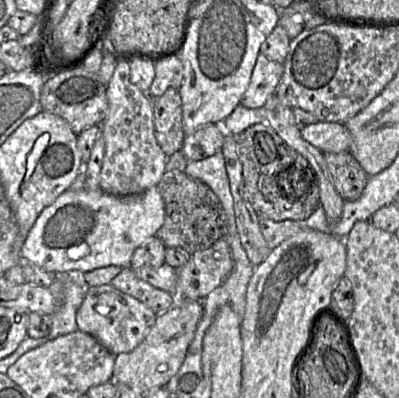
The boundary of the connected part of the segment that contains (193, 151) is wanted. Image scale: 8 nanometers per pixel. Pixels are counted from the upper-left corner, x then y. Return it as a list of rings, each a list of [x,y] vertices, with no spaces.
[[[207,124],[185,136],[181,151],[189,161],[202,160],[221,151],[225,136],[221,124]]]

